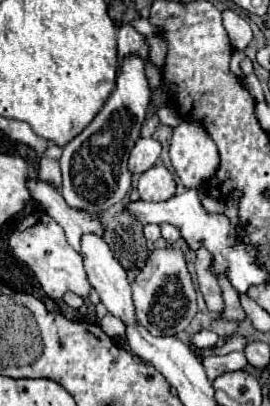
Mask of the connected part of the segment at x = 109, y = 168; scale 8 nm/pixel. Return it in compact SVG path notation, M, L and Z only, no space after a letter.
M139 56L125 58L117 78L117 88L105 102L103 110L79 136L75 136L63 148L63 156L59 160L63 172L61 194L69 206L85 208L87 212L103 212L125 198L131 188L131 172L127 170L127 160L143 128L149 100L151 90L145 78L143 60Z

